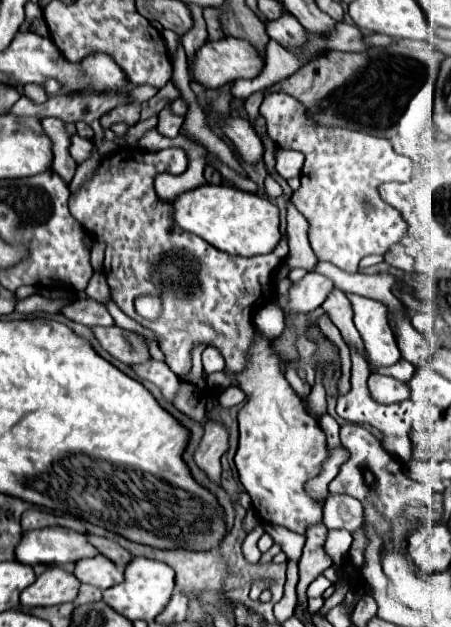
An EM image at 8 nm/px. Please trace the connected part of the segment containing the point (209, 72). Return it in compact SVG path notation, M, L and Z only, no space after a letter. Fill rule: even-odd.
M224 37L218 41L206 41L190 59L188 73L190 73L192 81L196 81L208 89L218 89L236 79L252 79L262 71L262 67L264 67L264 59L258 55L258 51L248 41Z

